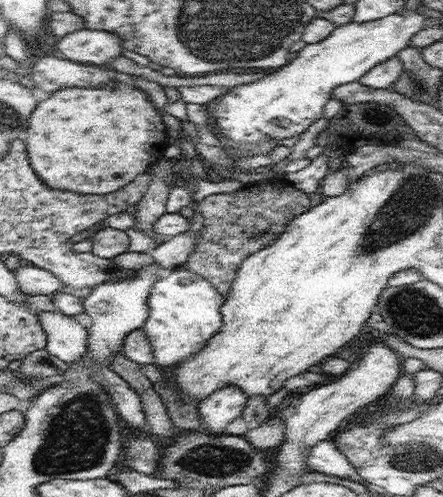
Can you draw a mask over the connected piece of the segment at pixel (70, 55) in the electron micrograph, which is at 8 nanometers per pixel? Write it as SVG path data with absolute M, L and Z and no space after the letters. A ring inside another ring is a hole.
M95 29L69 33L58 41L58 52L74 62L90 62L96 66L112 62L122 54L120 36Z

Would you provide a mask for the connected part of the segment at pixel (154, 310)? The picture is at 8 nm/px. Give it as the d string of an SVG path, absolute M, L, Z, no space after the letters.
M187 268L174 269L158 278L148 297L148 318L141 326L150 341L154 363L159 367L172 366L200 352L222 328L220 308L224 301L225 296L209 280Z

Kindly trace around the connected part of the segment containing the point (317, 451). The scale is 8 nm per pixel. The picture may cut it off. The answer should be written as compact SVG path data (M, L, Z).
M331 439L322 440L308 450L306 465L310 472L315 471L341 479L349 479L351 475L356 474L356 469Z

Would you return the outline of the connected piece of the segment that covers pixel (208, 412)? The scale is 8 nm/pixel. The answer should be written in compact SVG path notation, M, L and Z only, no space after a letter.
M220 387L198 402L197 410L204 418L207 429L220 436L230 421L242 414L247 397L240 387Z

